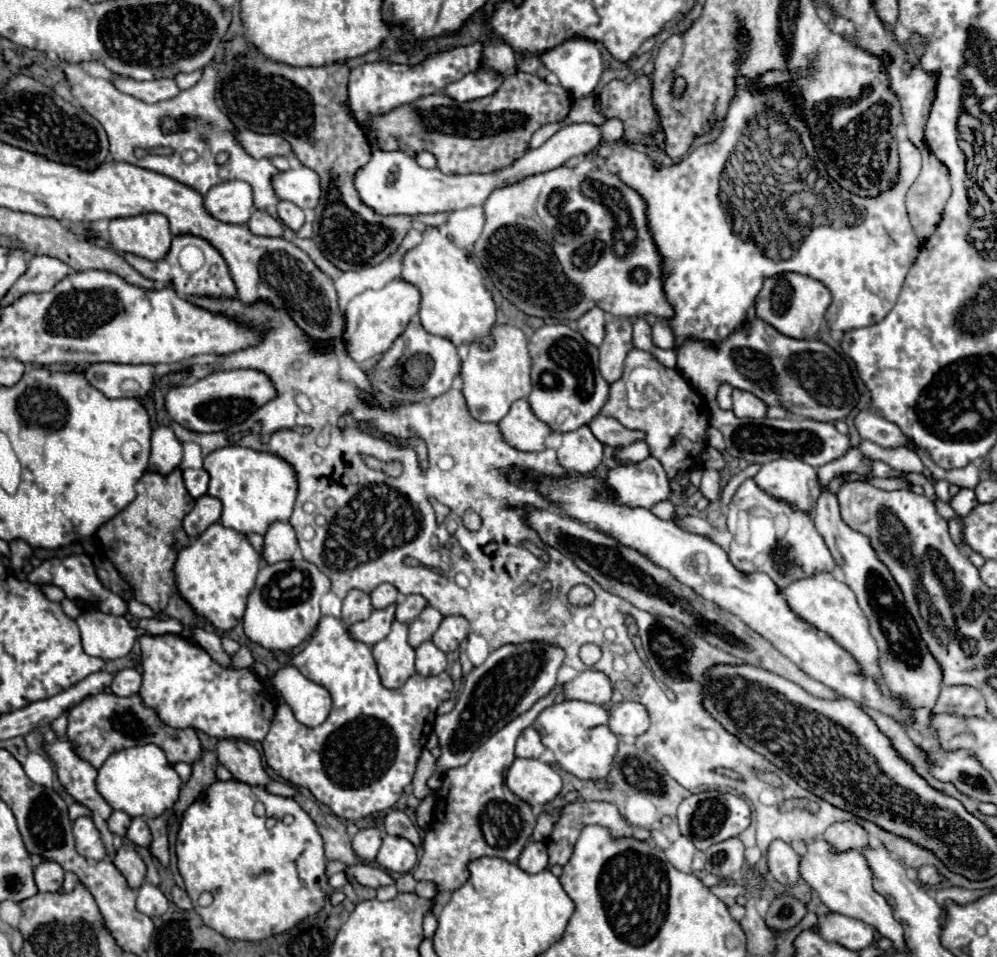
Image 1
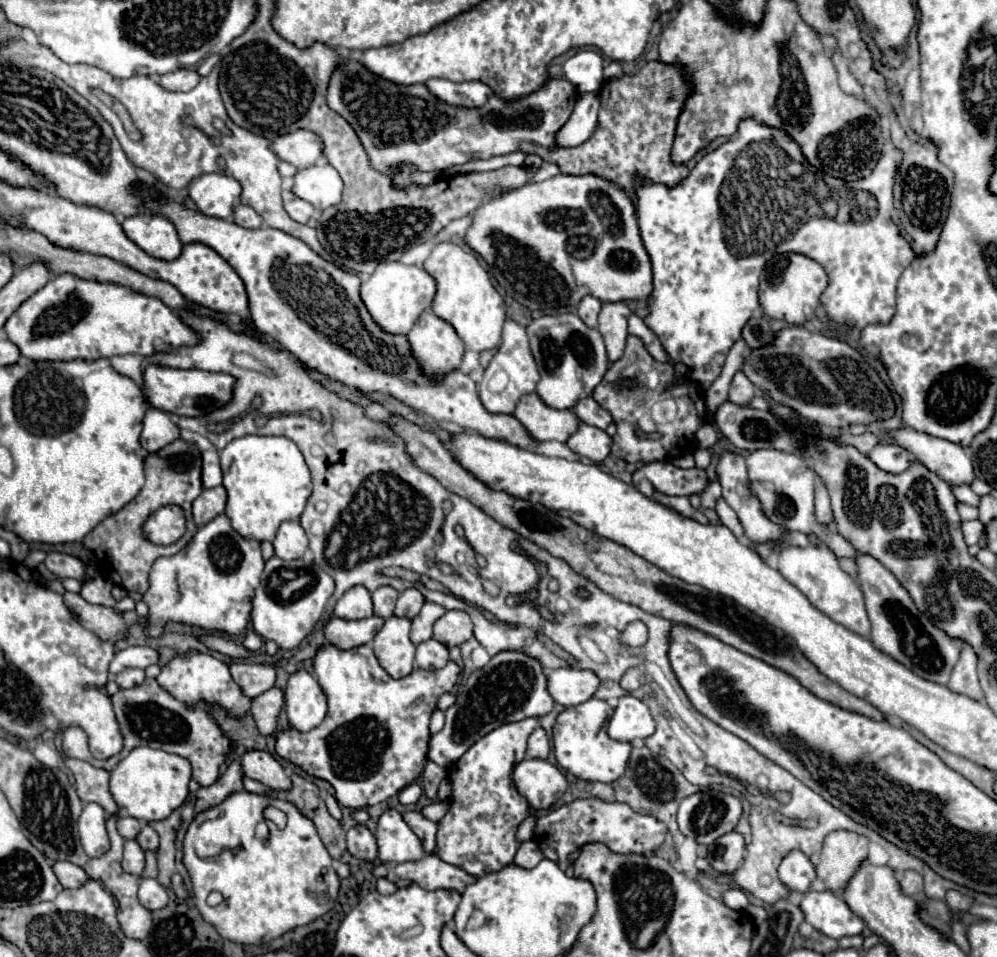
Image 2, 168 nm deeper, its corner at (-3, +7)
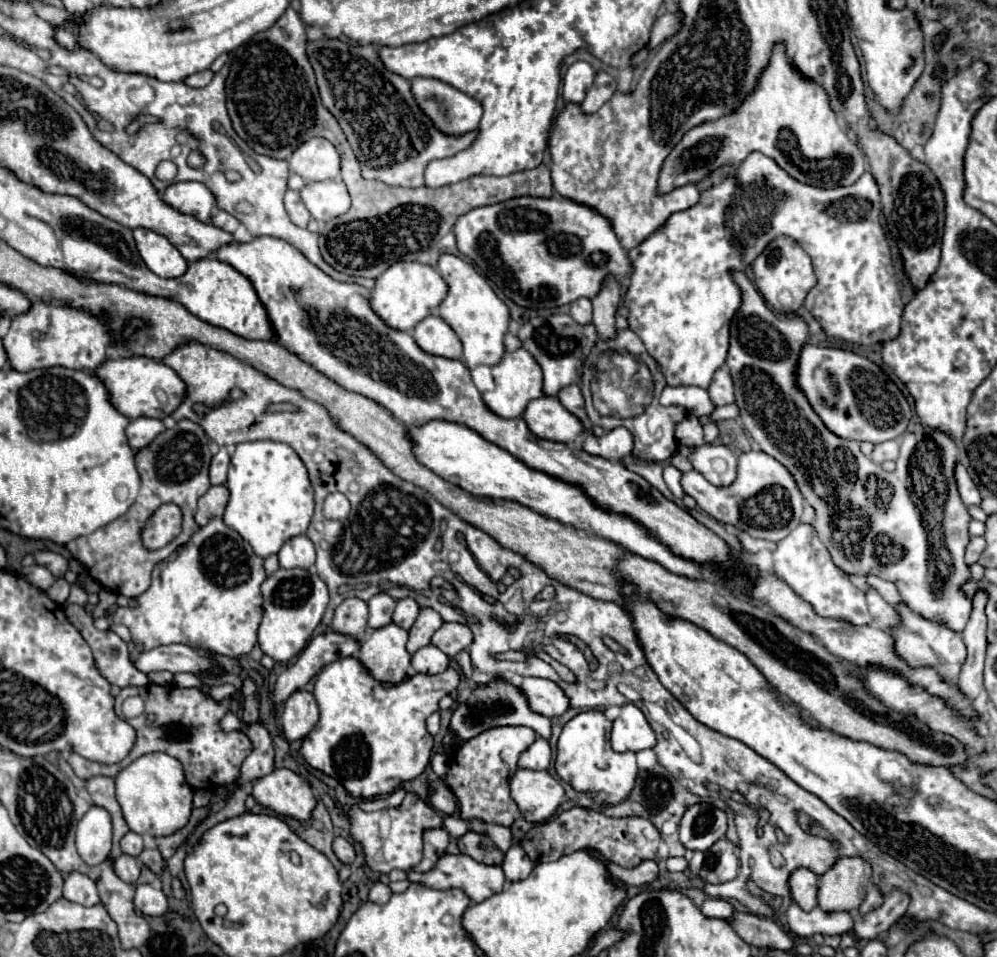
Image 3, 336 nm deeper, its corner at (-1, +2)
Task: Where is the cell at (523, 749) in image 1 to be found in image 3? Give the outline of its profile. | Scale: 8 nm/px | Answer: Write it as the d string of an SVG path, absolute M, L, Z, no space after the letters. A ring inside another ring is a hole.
M537 737L537 741L519 757L519 767L525 769L547 769L549 763L551 763L551 749L547 739L543 737Z

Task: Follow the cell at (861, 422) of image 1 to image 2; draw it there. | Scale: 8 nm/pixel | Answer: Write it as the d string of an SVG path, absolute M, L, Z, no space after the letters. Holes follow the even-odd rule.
M913 428L895 430L889 436L895 440L895 444L907 448L915 460L931 468L931 472L939 474L951 486L969 486L975 480L971 458L959 444L929 434L919 434Z

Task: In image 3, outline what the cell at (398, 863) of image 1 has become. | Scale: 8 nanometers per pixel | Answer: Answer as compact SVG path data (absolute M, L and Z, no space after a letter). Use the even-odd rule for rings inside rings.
M413 793L405 795L405 801L399 809L381 809L373 813L365 813L359 807L351 807L347 813L351 821L351 835L365 849L365 861L373 871L389 873L391 869L413 869L423 857L423 841L421 833L427 827L441 827L443 819L431 805L419 799Z

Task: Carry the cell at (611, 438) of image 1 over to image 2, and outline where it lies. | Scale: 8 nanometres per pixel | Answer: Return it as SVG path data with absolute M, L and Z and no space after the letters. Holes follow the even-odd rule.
M591 396L577 400L577 404L573 406L573 412L581 422L597 426L601 430L605 430L607 424L611 424L611 416L607 416L607 412L603 412L603 408L599 408L599 404L595 404Z

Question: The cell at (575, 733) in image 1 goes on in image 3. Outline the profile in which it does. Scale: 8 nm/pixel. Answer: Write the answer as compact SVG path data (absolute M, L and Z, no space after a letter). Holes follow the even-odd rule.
M583 711L575 715L571 721L563 725L563 731L559 735L555 769L557 775L563 781L567 781L573 789L585 793L607 793L609 805L615 805L627 799L629 791L633 789L637 777L637 763L635 763L635 753L631 751L617 753L611 749L609 733L611 733L611 721L605 719L603 713Z

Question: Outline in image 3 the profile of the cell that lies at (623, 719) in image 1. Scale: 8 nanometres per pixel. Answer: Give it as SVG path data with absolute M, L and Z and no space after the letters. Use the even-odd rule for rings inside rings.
M633 703L621 709L619 719L613 721L611 747L613 751L641 751L655 745L655 733L647 723L643 711Z

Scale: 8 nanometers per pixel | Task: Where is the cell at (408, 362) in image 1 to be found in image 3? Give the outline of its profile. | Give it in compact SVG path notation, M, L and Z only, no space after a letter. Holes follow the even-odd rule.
M431 315L425 317L413 329L413 339L429 355L459 359L461 351L463 351L459 337L453 333L453 329L441 317L431 317Z

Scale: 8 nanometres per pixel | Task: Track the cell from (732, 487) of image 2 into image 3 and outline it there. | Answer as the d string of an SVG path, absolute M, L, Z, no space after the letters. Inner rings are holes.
M701 445L691 455L693 469L717 487L731 485L737 477L737 457L725 445Z

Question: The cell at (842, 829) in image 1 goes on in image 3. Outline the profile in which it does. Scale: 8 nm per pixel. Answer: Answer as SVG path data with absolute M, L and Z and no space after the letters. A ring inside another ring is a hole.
M839 857L835 865L819 877L821 883L817 891L819 907L825 911L851 911L859 907L859 903L865 899L869 877L871 877L871 865L863 857Z

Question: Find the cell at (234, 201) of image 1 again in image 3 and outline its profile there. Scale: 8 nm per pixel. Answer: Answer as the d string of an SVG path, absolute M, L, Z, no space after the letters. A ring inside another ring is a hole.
M197 181L169 185L163 193L163 201L181 213L197 217L199 221L209 221L213 209L217 207L217 197Z

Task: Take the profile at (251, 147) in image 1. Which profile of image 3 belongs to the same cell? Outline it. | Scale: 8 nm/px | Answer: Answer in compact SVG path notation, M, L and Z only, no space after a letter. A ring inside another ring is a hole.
M311 137L309 141L301 143L301 147L297 147L293 151L293 157L287 157L287 163L289 163L289 169L293 173L301 175L305 181L323 181L323 179L337 179L339 177L339 153L323 137Z

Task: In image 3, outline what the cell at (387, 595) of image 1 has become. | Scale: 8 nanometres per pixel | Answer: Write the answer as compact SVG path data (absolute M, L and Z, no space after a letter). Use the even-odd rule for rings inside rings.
M377 593L377 597L369 599L369 627L371 629L381 629L391 623L393 609L395 609L395 599L389 597L387 593Z

